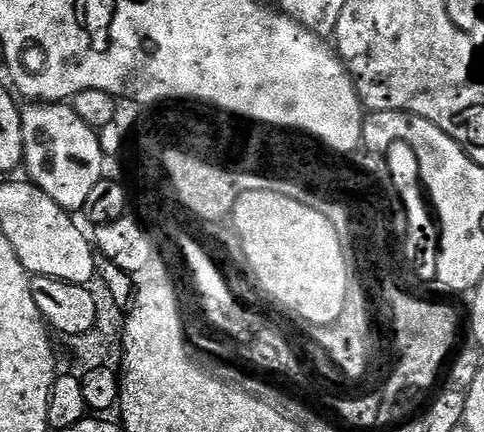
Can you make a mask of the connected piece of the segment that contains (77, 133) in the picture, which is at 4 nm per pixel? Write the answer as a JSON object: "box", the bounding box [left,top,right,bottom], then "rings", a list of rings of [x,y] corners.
{"box":[22,103,104,211],"rings":[[[30,103],[22,109],[22,130],[24,131],[24,169],[27,169],[29,180],[43,189],[50,198],[67,211],[81,211],[88,203],[88,195],[96,183],[104,180],[102,163],[104,156],[98,133],[76,111],[66,103]]]}

